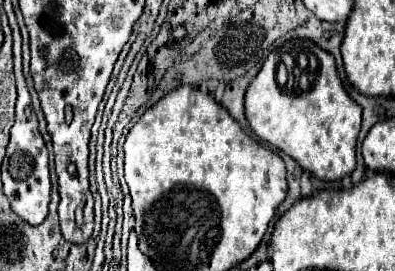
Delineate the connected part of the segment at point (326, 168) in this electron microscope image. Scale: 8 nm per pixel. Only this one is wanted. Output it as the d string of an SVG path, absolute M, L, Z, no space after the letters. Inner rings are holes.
M289 39L269 53L245 93L245 115L261 141L293 157L313 177L339 181L353 173L361 107L345 93L333 55L315 43Z

